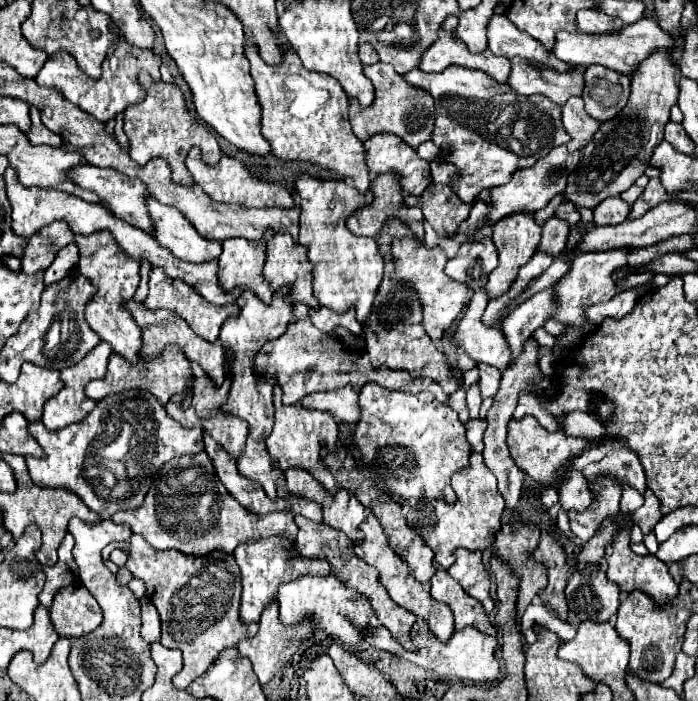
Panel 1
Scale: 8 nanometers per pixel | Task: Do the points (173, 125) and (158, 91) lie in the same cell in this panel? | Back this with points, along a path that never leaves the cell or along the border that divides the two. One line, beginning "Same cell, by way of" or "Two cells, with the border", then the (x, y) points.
Same cell, by way of (158, 112)

